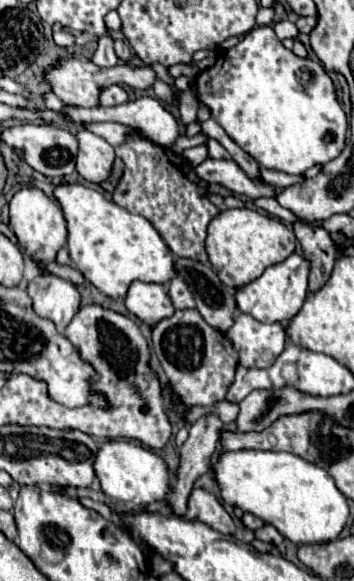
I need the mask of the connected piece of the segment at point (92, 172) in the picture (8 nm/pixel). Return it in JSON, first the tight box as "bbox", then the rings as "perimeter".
{"bbox":[75,129,115,183],"perimeter":[[[83,129],[75,133],[79,141],[79,155],[77,155],[77,173],[91,183],[101,183],[109,177],[111,165],[115,159],[113,147],[99,135]]]}

